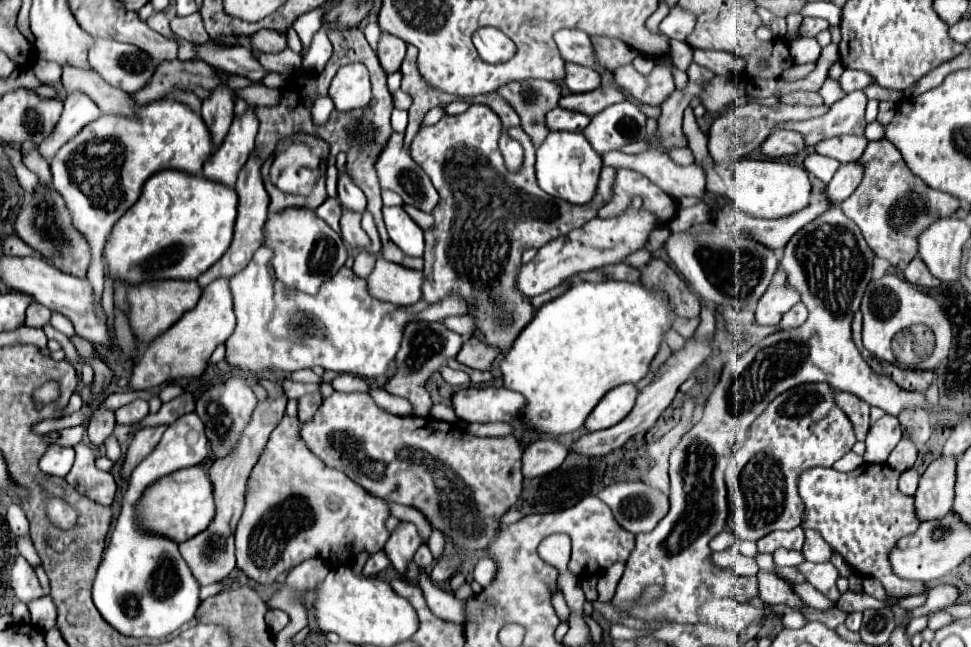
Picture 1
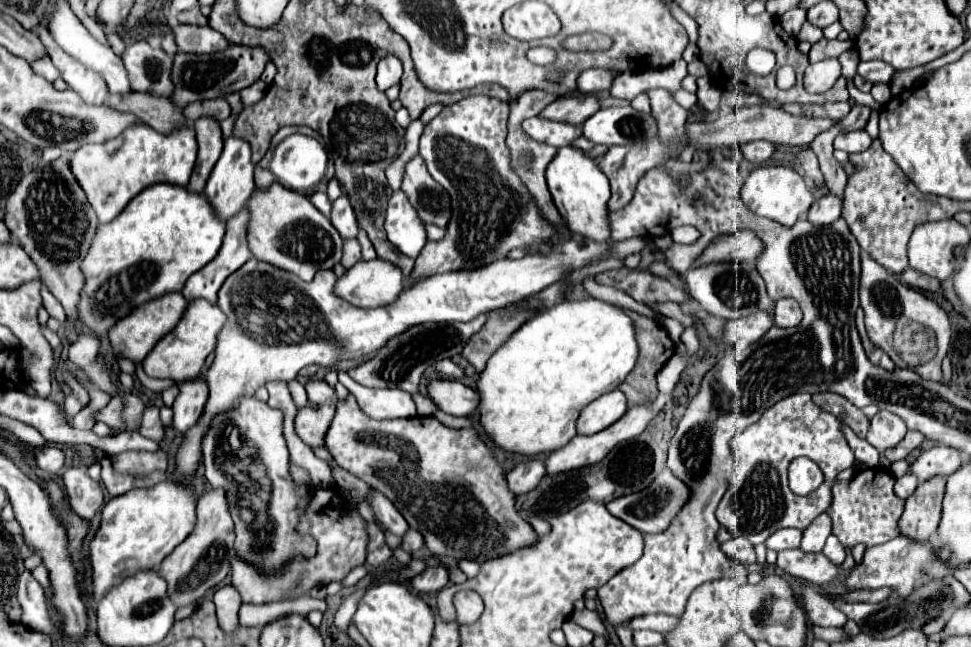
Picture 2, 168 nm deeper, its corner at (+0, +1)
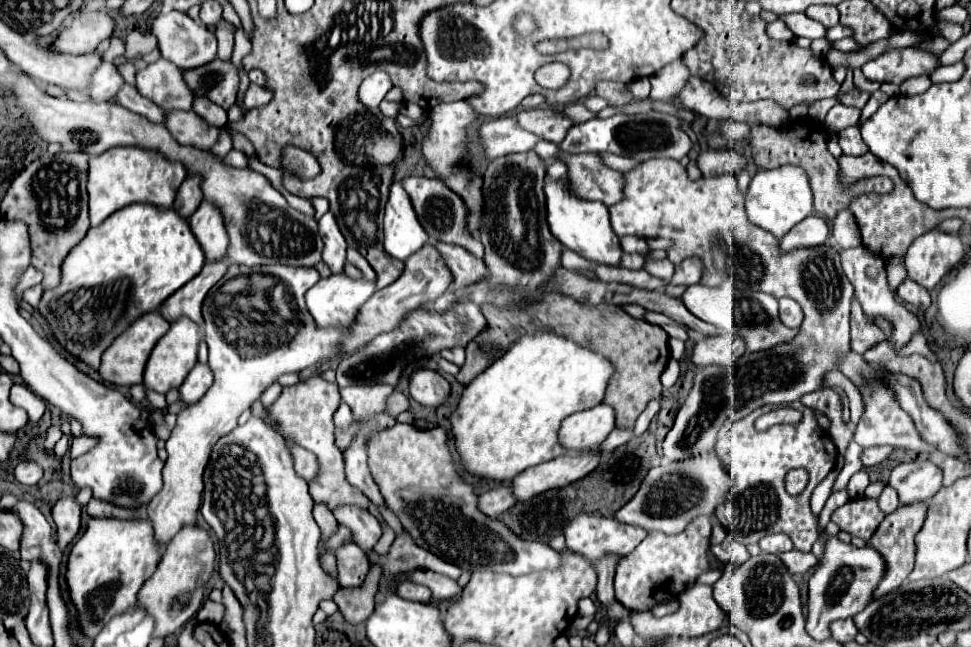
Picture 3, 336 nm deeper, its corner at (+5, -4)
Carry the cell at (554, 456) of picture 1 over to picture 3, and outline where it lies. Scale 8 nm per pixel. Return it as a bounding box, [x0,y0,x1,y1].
[479,485,515,519]

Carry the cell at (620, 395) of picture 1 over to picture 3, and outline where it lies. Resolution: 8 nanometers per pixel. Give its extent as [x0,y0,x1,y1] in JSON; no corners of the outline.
[559,403,615,451]

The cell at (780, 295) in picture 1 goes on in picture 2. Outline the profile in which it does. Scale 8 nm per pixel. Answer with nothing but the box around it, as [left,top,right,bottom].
[724,310,774,344]

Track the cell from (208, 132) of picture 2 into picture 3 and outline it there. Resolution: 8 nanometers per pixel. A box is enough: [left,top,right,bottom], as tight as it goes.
[173,177,203,219]

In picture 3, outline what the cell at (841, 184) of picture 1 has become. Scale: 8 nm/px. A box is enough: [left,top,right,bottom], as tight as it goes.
[781,215,829,251]

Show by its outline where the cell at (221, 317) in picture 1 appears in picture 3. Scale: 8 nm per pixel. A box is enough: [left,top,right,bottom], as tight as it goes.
[143,319,201,393]

